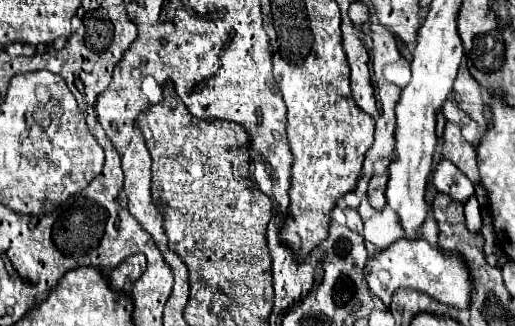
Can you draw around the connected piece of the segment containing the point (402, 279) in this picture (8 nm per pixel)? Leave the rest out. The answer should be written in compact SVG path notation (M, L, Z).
M406 237L398 239L388 249L380 251L378 257L366 265L364 273L370 289L384 301L384 305L390 305L394 291L400 287L428 293L430 297L448 307L468 309L470 305L472 279L464 257L460 253L450 253L440 247L434 247L426 239L416 239L416 241L408 241Z

